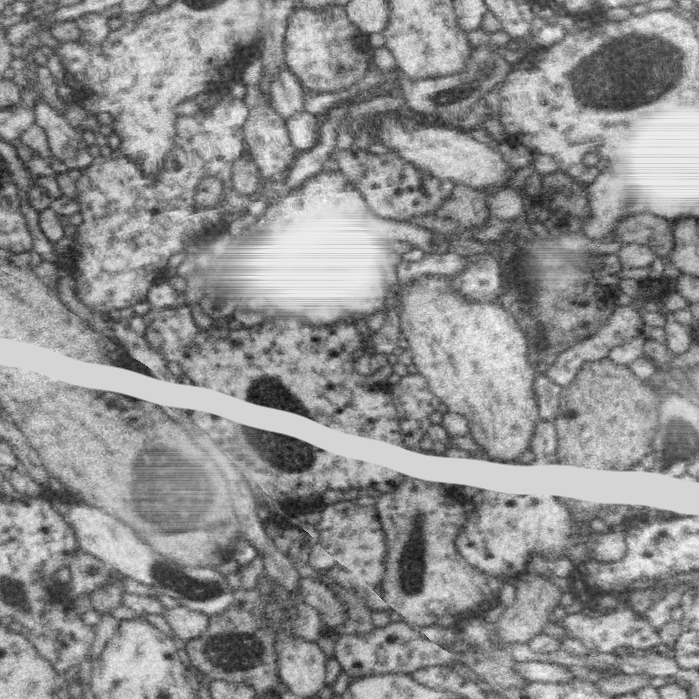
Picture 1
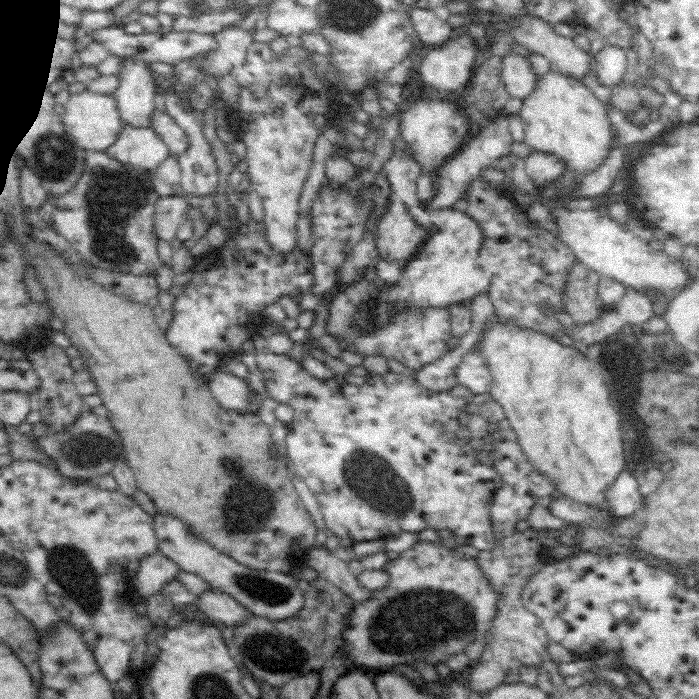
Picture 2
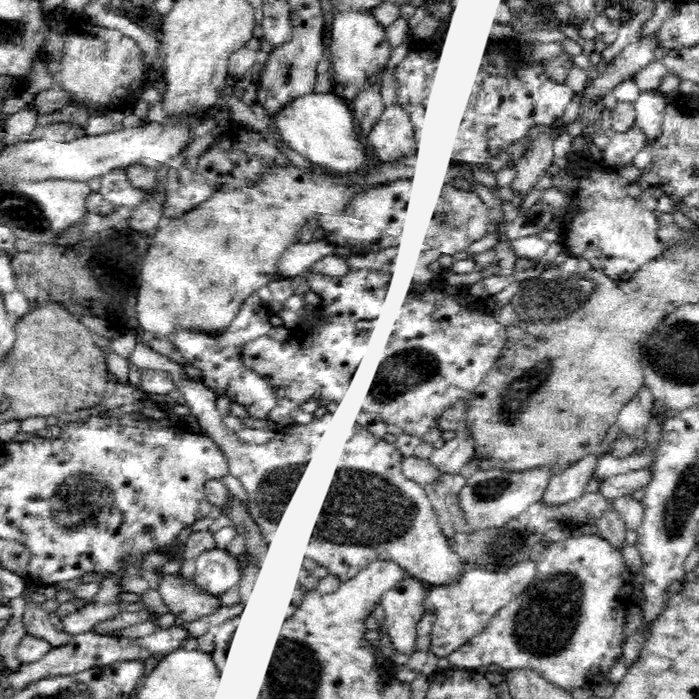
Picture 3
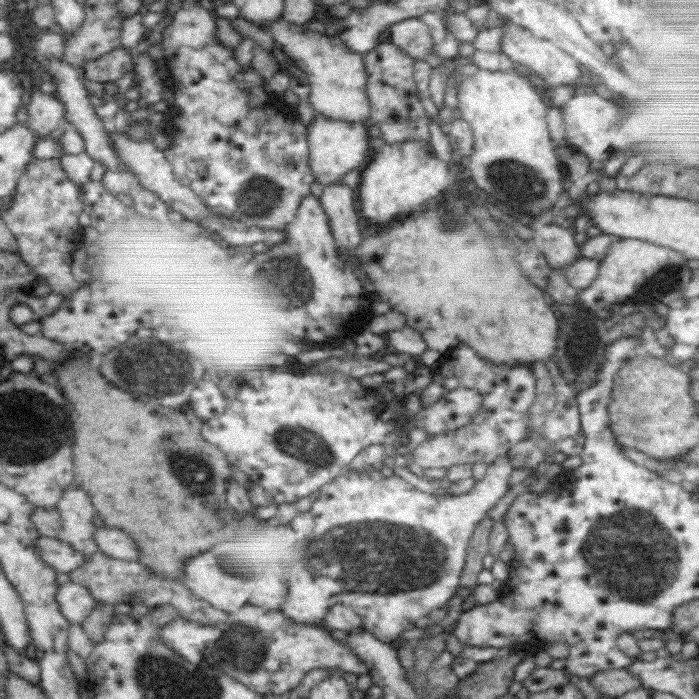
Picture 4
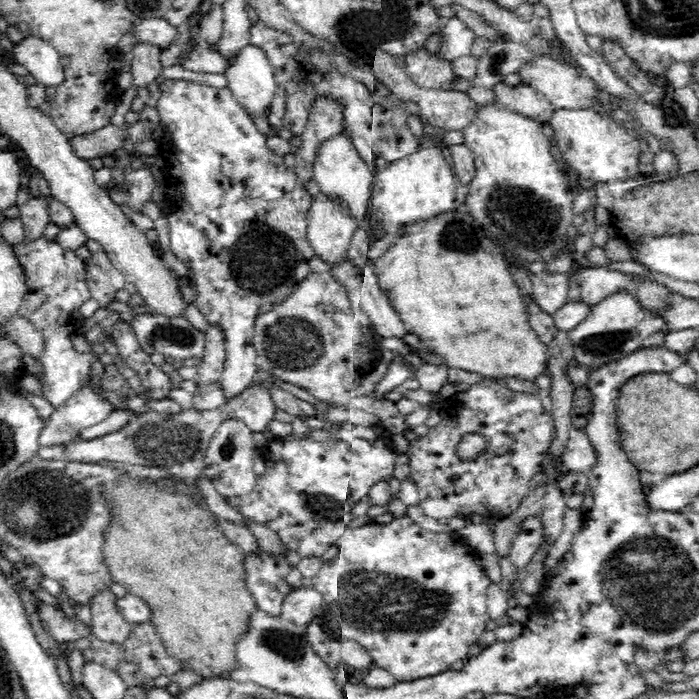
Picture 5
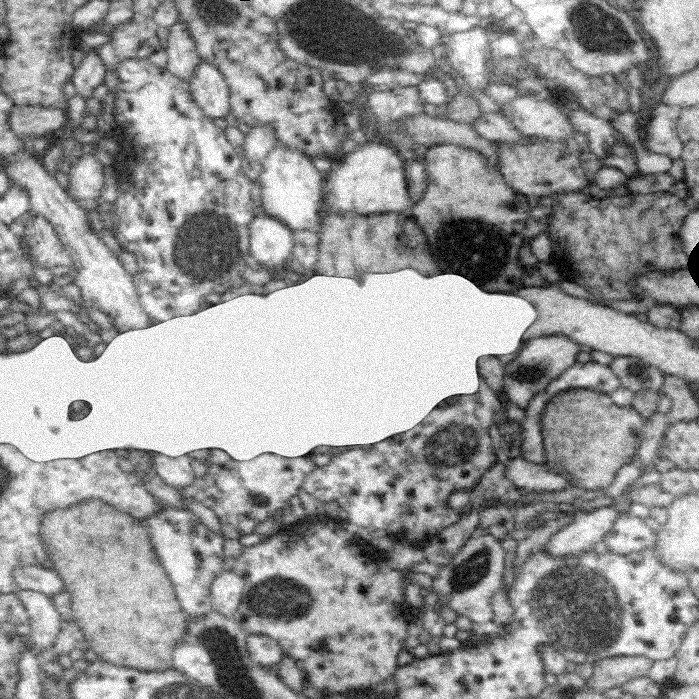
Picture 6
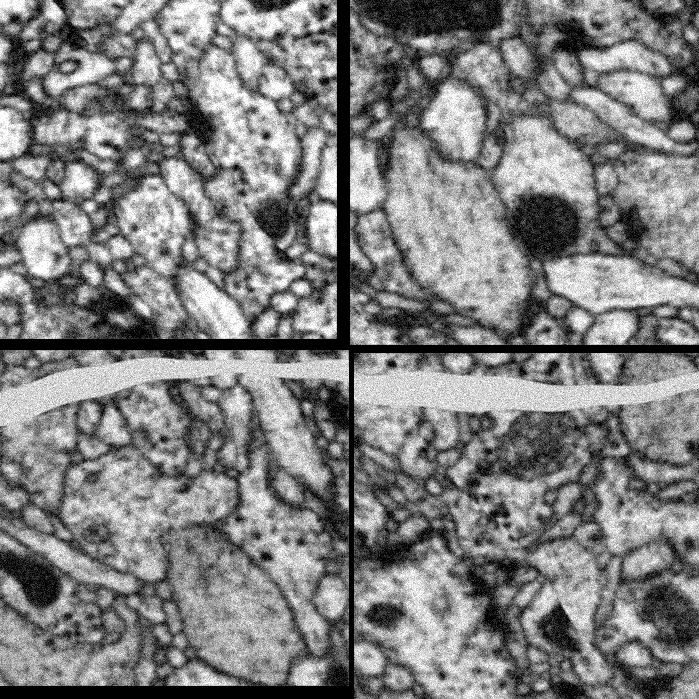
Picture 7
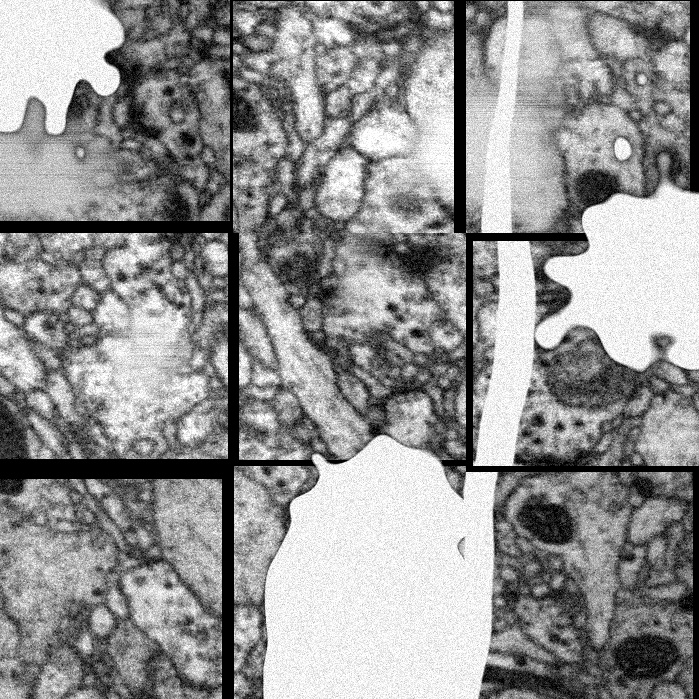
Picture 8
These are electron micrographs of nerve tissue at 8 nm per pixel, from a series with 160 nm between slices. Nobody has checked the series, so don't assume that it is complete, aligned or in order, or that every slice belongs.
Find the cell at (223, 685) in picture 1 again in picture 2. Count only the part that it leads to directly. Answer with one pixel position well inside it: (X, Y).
(299, 692)

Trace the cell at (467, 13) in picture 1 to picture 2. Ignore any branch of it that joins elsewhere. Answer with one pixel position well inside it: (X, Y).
(610, 65)

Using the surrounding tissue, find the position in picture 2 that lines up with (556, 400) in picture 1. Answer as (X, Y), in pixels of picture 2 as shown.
(647, 501)

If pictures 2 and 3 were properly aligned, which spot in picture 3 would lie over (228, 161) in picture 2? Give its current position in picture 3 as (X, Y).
(596, 65)

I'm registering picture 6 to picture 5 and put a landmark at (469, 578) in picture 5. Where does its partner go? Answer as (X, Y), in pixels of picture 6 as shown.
(392, 593)

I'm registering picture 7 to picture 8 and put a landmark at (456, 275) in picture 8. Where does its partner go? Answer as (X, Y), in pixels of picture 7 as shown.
(428, 334)

